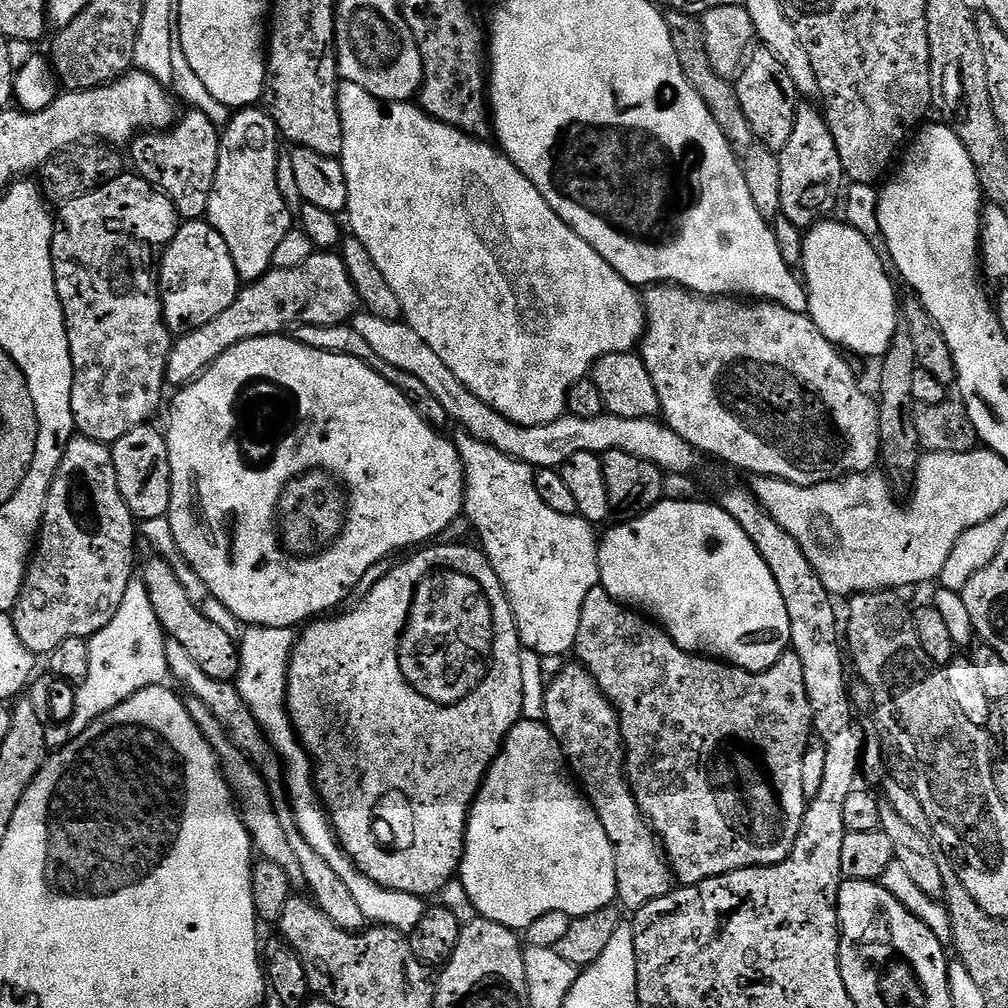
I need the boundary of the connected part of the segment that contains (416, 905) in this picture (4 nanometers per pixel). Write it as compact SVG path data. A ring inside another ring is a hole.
M249 625L243 629L244 634L238 638L239 674L234 683L243 702L254 714L255 720L263 728L272 749L280 756L284 773L286 799L292 806L294 822L298 822L298 831L311 849L315 851L338 874L340 881L350 890L354 903L362 909L365 921L376 926L393 928L405 934L412 933L422 922L426 911L426 900L423 896L411 896L395 892L389 888L378 886L357 870L352 859L344 853L336 831L332 829L332 821L320 800L320 789L316 786L312 757L301 744L292 718L288 713L288 664L295 644L295 631L284 627L258 627Z

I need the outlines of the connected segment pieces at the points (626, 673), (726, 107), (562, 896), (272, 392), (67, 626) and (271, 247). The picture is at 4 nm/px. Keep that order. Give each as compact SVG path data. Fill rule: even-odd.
M597 587L590 590L590 594L586 594L586 602L582 602L582 618L578 618L578 638L576 639L576 647L574 649L575 659L587 672L594 678L594 682L600 687L601 694L612 703L618 718L620 719L620 733L624 739L624 750L626 753L626 771L628 773L628 785L632 788L634 798L640 807L640 813L645 820L652 825L652 831L660 837L660 843L664 849L666 863L672 870L672 875L681 885L697 884L703 880L709 880L715 876L725 876L734 870L742 870L743 868L772 868L776 864L782 863L790 854L790 850L794 846L794 842L800 833L800 827L804 821L804 809L806 807L806 797L802 790L802 758L806 754L808 744L814 738L814 729L812 726L812 711L810 710L810 698L806 698L806 678L802 678L802 661L799 660L798 654L791 650L783 652L778 658L778 662L774 662L774 666L770 666L765 672L748 672L745 668L738 668L735 664L725 662L720 658L709 658L704 654L693 654L682 650L668 636L667 632L660 627L659 624L653 622L647 615L641 614L639 611L633 610L627 604L621 604L619 600L613 598L605 588Z
M673 11L667 13L666 19L670 30L670 42L674 42L674 54L678 54L678 66L682 66L686 82L690 82L694 90L698 90L698 98L706 102L706 110L714 114L714 122L718 122L719 128L726 134L726 142L736 151L737 156L743 158L749 150L757 147L758 141L750 130L750 122L746 122L746 116L742 114L735 87L729 81L723 80L710 66L699 19L686 12Z
M521 719L519 724L510 730L510 734L504 740L504 746L500 749L492 767L488 769L484 777L484 784L476 795L468 814L468 832L464 836L464 857L460 863L458 879L465 887L466 894L470 896L470 902L476 908L477 917L498 922L502 926L513 930L528 928L537 918L543 914L564 913L576 919L586 914L596 913L600 909L611 907L617 899L617 870L614 866L614 846L610 846L610 838L606 838L606 830L602 830L602 822L598 822L598 814L588 805L583 792L574 783L566 761L554 734L548 729L547 724L538 720Z
M256 376L246 382L238 394L236 422L244 459L254 468L270 466L272 460L280 456L284 440L291 440L292 436L296 436L296 428L300 428L300 400L296 400L296 392L292 392L284 380L268 380L268 376Z
M79 434L73 435L52 479L44 507L44 520L40 524L38 533L38 547L29 559L28 572L24 575L24 585L20 591L20 597L16 607L10 613L14 630L18 634L18 638L22 638L22 646L26 646L26 650L30 650L34 654L47 654L54 650L54 646L66 642L66 638L90 638L98 630L102 630L102 626L106 626L110 622L110 618L114 618L114 614L118 614L118 606L122 606L122 597L126 595L126 586L130 586L130 582L134 579L132 567L136 564L136 536L138 540L138 521L126 506L126 502L118 490L118 474L114 474L114 458L111 447Z
M249 106L231 113L228 125L223 125L220 133L220 153L218 154L218 174L214 174L214 190L210 190L207 221L230 246L230 258L238 270L241 281L261 280L272 268L274 250L278 250L282 238L293 231L294 215L286 208L282 195L278 192L278 162L281 156L281 137L276 131L276 123L260 106Z

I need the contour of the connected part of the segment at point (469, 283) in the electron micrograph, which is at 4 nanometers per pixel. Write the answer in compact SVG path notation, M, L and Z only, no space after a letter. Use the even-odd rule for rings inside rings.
M341 83L336 97L340 107L342 118L342 134L344 145L339 162L344 167L346 174L346 190L348 191L348 207L346 217L351 235L366 246L370 258L382 270L382 278L386 278L390 290L402 302L403 323L411 326L414 334L420 335L422 342L454 370L454 378L470 390L470 394L478 394L486 406L498 410L510 422L518 426L542 426L546 422L554 422L558 417L569 411L568 395L575 383L587 377L593 366L606 354L618 354L619 352L633 351L644 339L646 321L644 319L644 302L641 293L633 285L626 283L590 246L579 236L538 194L538 186L514 166L514 162L500 151L499 147L493 146L488 140L478 140L474 136L467 136L462 130L454 126L446 126L438 122L433 116L424 113L424 109L412 102L384 102L376 100L362 86Z

